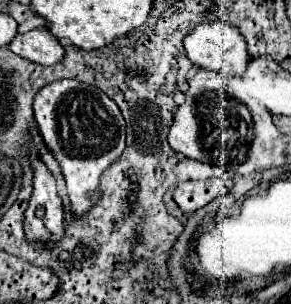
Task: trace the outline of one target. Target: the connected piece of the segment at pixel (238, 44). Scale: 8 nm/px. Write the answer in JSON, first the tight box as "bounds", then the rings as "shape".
{"bounds":[184,20,250,76],"shape":[[[214,20],[214,22],[198,24],[184,38],[184,48],[186,48],[186,56],[190,58],[192,64],[196,64],[200,68],[206,68],[206,70],[232,74],[232,76],[242,76],[248,62],[250,62],[250,54],[246,50],[244,38],[240,36],[238,28],[232,26],[228,20]]]}

